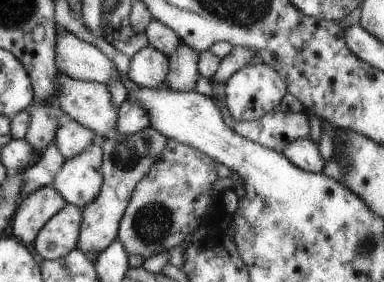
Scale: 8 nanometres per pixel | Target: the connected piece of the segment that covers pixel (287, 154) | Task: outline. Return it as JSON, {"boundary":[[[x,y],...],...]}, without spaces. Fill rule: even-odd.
{"boundary":[[[308,137],[289,141],[280,152],[292,165],[307,172],[322,172],[325,162],[318,153],[318,147]]]}

